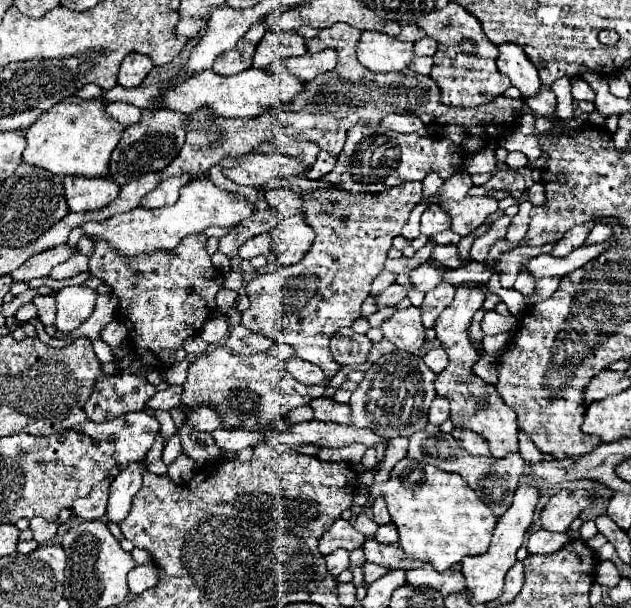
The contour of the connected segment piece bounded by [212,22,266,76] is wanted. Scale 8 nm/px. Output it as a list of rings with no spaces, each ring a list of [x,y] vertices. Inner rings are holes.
[[[256,22],[254,26],[250,26],[250,30],[238,40],[238,44],[232,50],[222,52],[214,60],[212,70],[218,72],[220,76],[232,76],[232,74],[238,74],[238,72],[250,68],[254,50],[256,50],[258,42],[262,40],[264,32],[266,32],[266,28],[262,26],[262,22]]]

